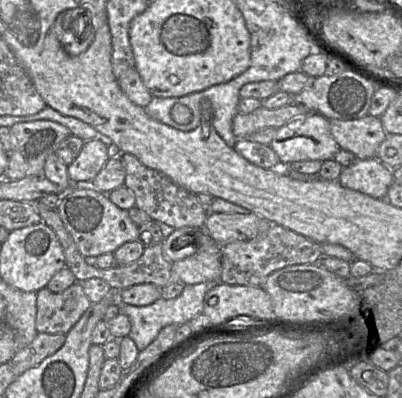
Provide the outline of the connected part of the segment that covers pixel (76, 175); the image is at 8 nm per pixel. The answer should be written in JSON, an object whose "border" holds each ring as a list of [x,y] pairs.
{"border":[[[101,139],[85,141],[77,158],[67,166],[72,184],[91,183],[109,159],[108,145]]]}

